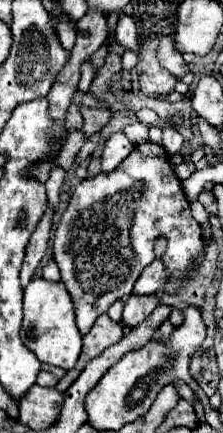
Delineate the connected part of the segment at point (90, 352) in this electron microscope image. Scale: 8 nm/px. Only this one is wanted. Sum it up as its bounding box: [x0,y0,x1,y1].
[55,313,125,393]

